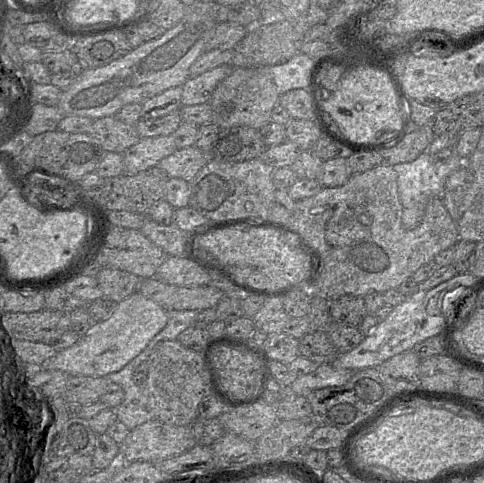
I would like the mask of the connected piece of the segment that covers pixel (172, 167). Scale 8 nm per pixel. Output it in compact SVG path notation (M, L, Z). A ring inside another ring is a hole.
M195 145L177 149L158 165L168 178L191 181L208 162L209 157Z

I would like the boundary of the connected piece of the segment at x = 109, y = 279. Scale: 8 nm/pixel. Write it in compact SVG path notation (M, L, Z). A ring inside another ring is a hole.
M102 268L96 276L102 297L121 302L137 292L141 280L116 268Z

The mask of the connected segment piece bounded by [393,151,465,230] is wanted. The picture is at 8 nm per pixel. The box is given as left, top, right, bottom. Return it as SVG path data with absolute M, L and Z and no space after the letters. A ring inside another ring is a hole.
M425 151L412 162L399 163L393 166L398 176L399 196L403 205L402 223L405 229L411 230L421 222L431 198L441 196L443 199L446 179L464 162L465 160L457 153L453 153L447 162L437 162L434 160L433 154Z

